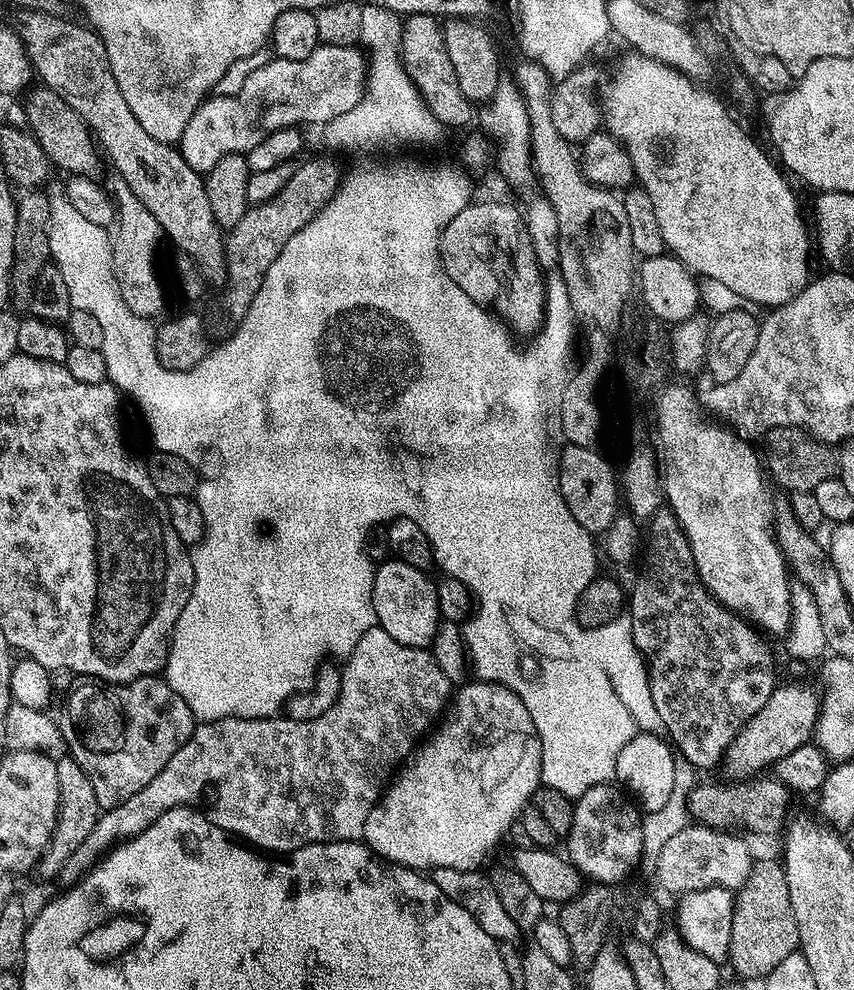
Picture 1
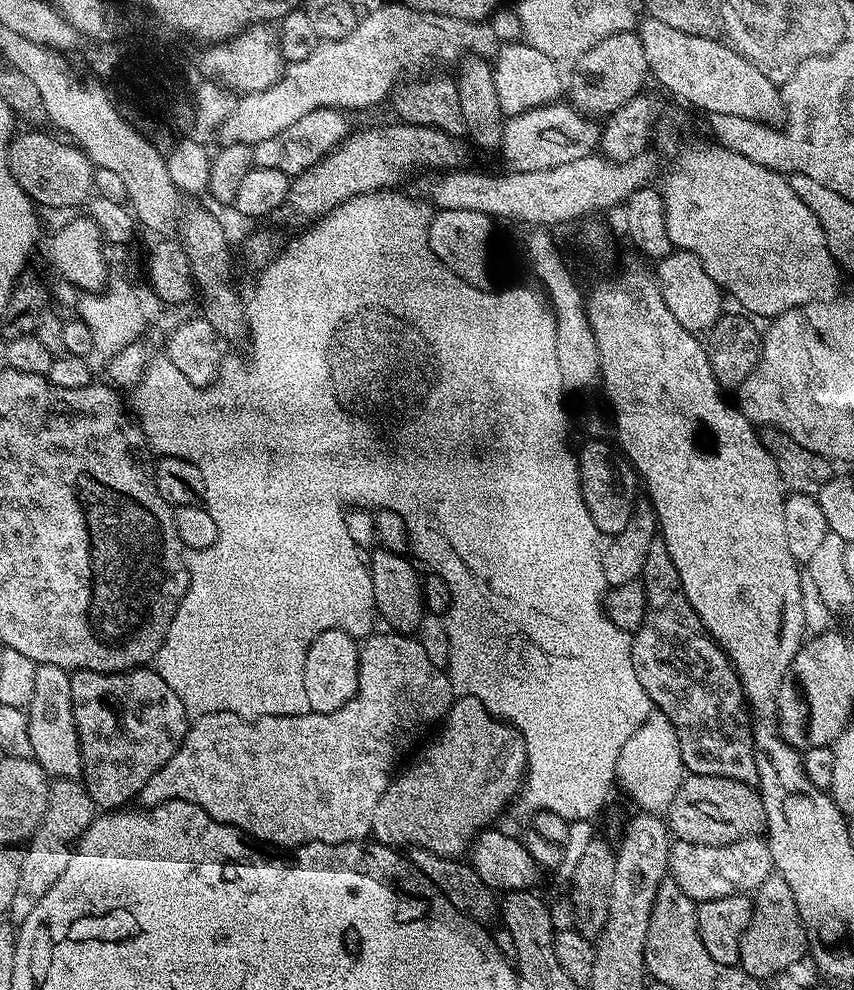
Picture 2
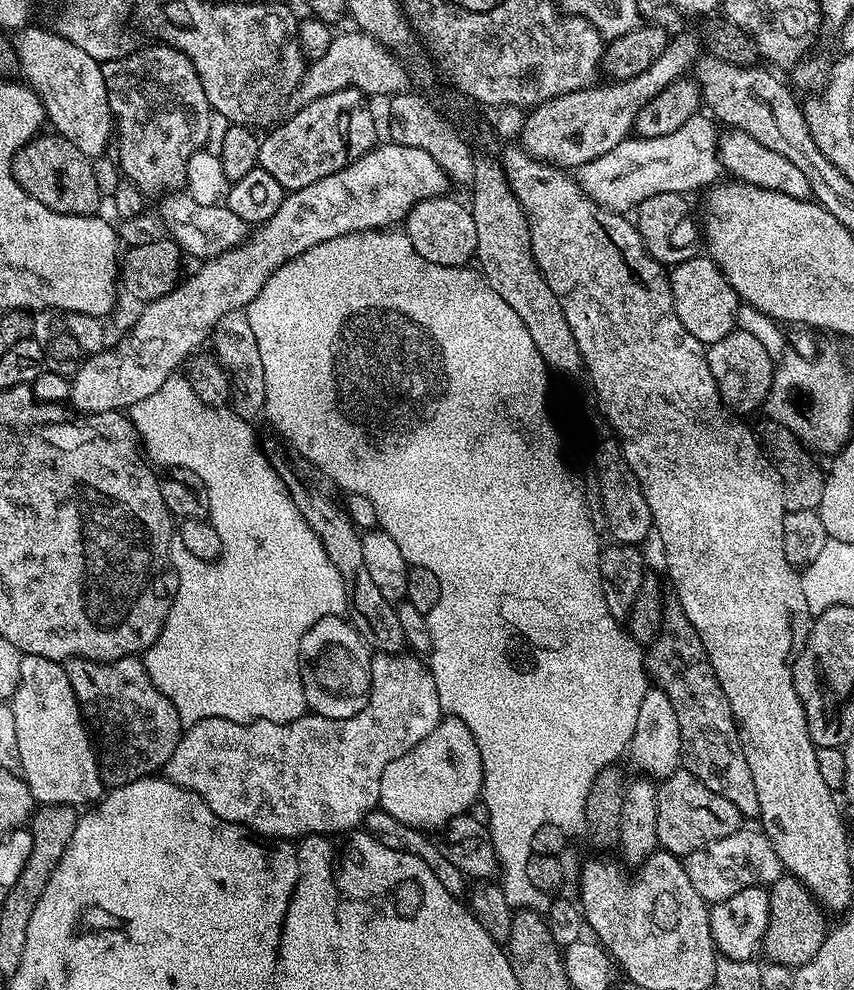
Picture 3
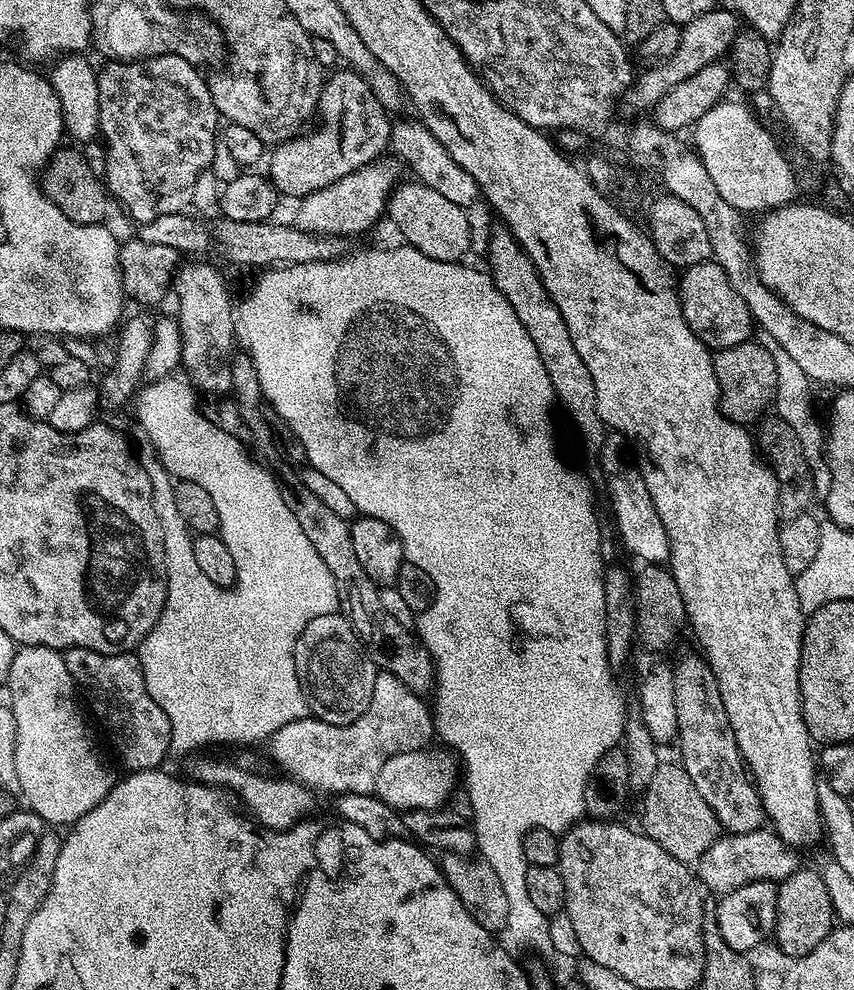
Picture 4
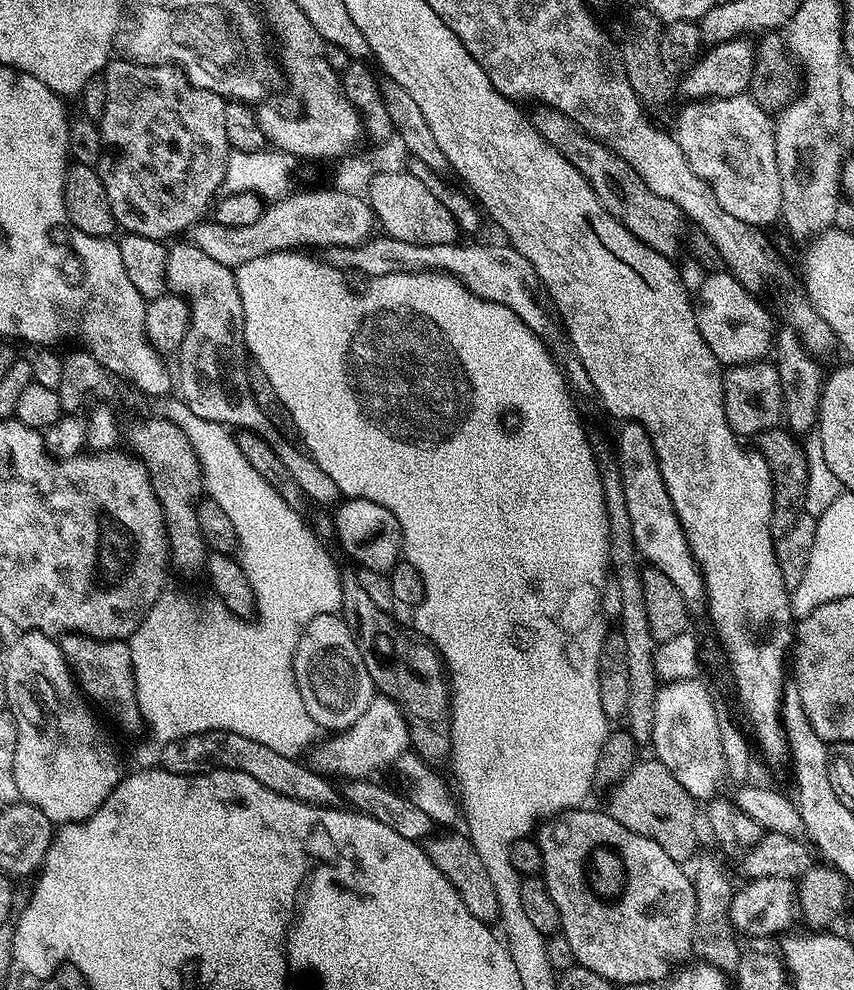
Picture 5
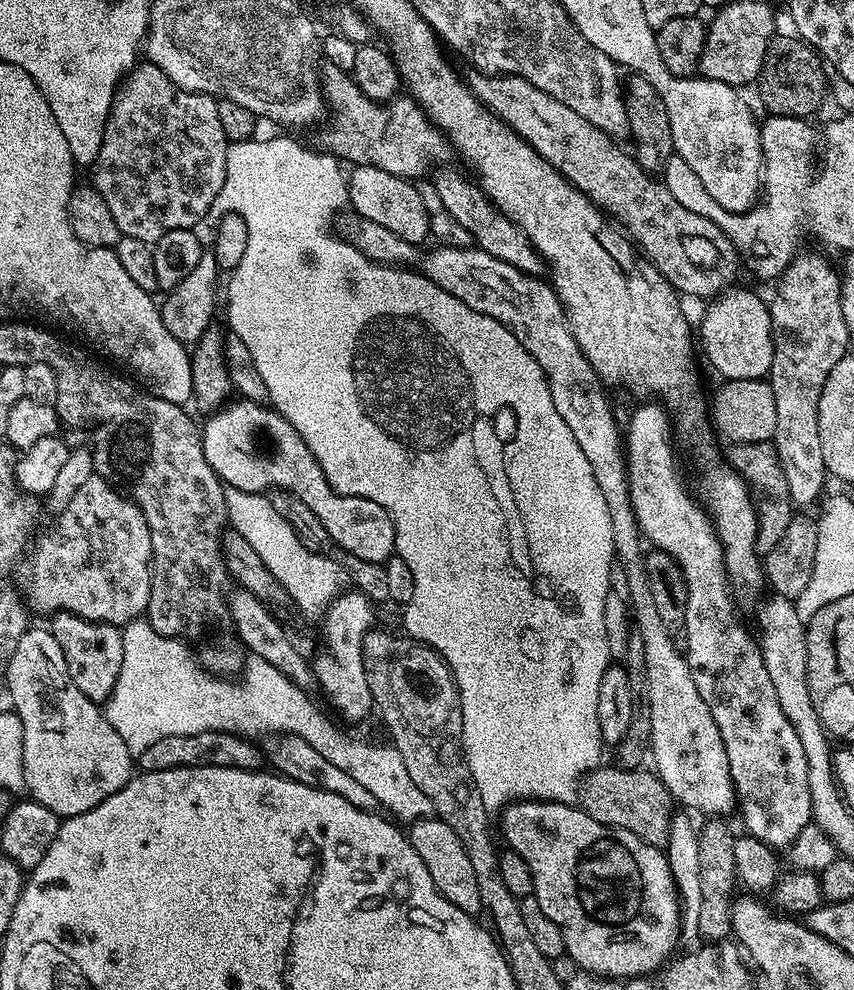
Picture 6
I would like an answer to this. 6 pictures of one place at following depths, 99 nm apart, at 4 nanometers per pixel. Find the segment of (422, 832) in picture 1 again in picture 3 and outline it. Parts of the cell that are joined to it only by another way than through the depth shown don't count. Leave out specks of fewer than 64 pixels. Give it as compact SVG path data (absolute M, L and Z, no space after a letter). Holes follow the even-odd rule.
M444 718L411 752L394 758L394 762L386 766L379 807L409 828L440 828L481 799L485 775L486 760L480 754L480 744L472 731L460 720Z

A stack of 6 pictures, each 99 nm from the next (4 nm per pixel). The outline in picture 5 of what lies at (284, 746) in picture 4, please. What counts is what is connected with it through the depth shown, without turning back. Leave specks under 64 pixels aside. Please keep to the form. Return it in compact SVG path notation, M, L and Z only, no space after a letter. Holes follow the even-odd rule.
M373 695L370 706L366 706L366 714L354 722L354 726L342 732L321 739L311 749L311 767L321 774L344 776L348 780L359 780L371 777L372 772L379 768L395 765L396 760L404 752L409 751L408 720L402 714L400 707L389 696ZM327 738L329 740L327 740Z

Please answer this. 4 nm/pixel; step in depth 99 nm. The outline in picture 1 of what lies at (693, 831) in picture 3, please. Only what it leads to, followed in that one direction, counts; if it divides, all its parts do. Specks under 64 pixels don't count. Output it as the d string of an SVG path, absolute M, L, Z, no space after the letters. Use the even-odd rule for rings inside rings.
M752 778L747 782L723 782L724 784L700 784L687 793L688 814L697 825L717 830L745 828L756 836L772 836L783 833L789 819L789 788L775 778Z

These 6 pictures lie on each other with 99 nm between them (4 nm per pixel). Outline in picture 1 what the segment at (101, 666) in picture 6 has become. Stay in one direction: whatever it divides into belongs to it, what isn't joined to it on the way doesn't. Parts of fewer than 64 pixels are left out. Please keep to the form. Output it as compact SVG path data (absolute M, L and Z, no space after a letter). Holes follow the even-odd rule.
M159 675L143 676L129 684L106 684L103 682L80 682L80 685L68 696L64 704L64 713L58 716L60 732L64 736L68 755L75 758L78 766L86 770L90 786L94 786L94 798L102 810L122 806L126 798L131 798L142 790L142 786L162 774L162 766L182 750L182 746L195 730L197 721L190 706L174 694L168 681Z

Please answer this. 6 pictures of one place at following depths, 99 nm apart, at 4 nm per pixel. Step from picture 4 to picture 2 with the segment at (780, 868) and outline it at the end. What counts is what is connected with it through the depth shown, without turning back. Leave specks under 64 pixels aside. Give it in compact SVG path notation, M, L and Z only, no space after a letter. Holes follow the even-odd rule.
M749 836L747 840L739 840L722 846L702 846L685 840L676 840L668 849L668 871L671 879L683 888L690 899L703 902L714 898L755 893L756 889L762 886L762 882L766 882L766 878L773 875L774 869L767 843L760 836Z

